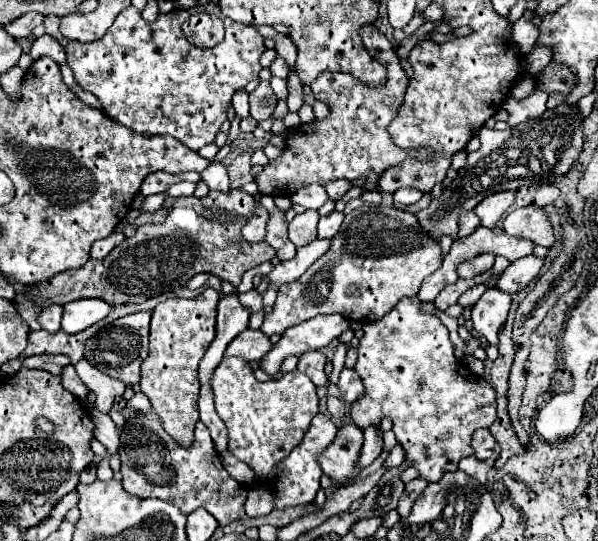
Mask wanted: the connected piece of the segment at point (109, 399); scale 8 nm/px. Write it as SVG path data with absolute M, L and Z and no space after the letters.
M86 359L78 361L74 367L76 367L78 377L80 377L80 379L86 383L86 387L96 395L96 409L98 409L100 413L108 413L110 407L112 407L112 403L114 403L114 399L124 393L126 385L124 385L122 381L118 381L118 379L106 377L102 371L98 371L96 367L88 365Z

